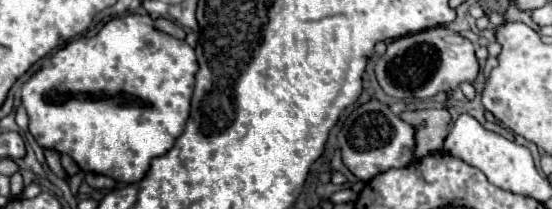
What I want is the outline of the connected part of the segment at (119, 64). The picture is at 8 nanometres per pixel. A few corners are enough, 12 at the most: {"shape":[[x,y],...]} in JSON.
{"shape":[[151,16],[67,42],[23,84],[39,146],[139,182],[197,70]]}

